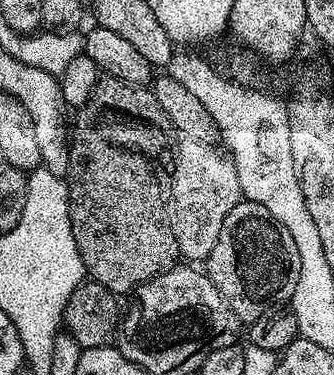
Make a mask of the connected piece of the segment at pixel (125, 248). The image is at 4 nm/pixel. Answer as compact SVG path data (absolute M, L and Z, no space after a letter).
M106 74L100 75L97 86L93 86L93 94L85 106L78 109L73 116L73 127L69 132L69 162L67 163L67 198L71 206L71 229L73 230L73 242L77 242L77 250L81 254L86 275L94 283L105 286L110 292L122 294L134 293L139 285L158 276L160 272L172 267L180 259L179 247L175 241L175 229L169 219L171 202L171 184L173 173L173 144L171 148L172 126L165 110L157 102L154 91L150 87L121 82L117 78Z

